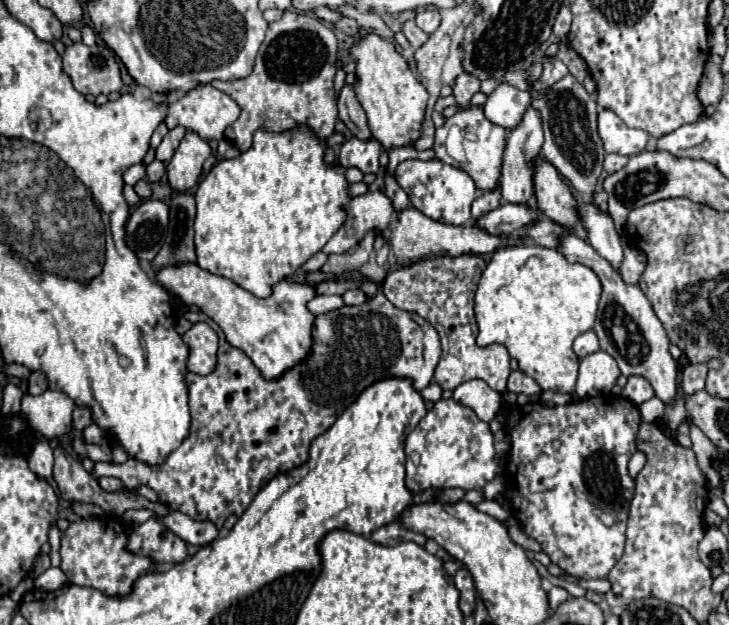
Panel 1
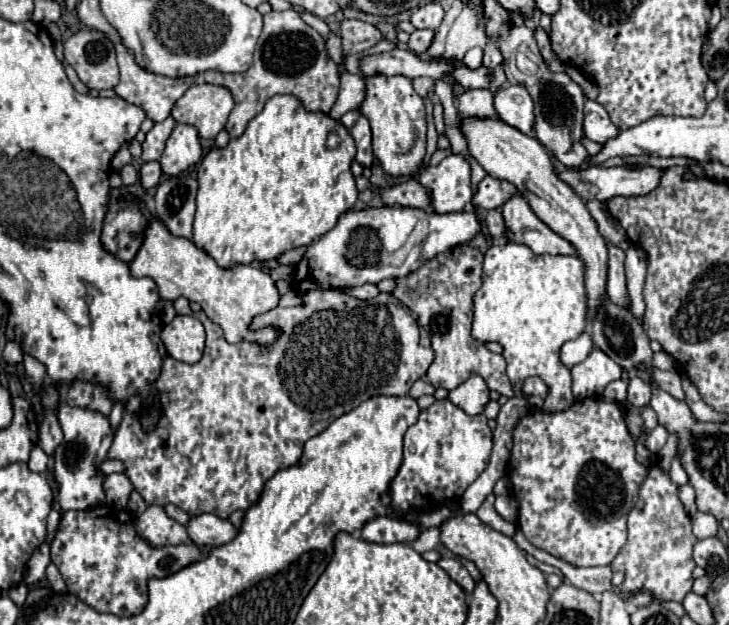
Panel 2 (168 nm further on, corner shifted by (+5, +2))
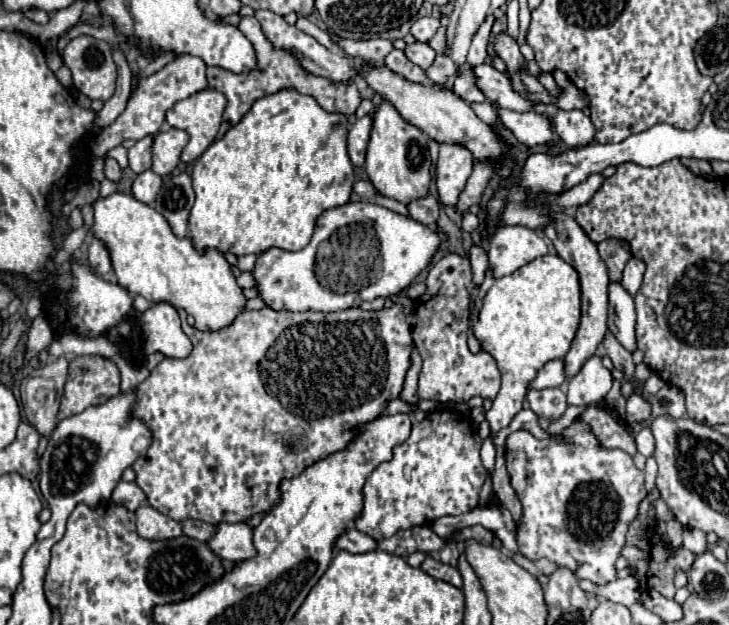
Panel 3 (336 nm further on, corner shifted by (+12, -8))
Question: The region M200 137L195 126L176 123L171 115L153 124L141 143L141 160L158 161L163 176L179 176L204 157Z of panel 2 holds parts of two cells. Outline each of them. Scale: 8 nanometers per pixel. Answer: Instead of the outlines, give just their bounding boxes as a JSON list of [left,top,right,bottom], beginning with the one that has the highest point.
[[141,115,176,162],[158,123,204,176]]

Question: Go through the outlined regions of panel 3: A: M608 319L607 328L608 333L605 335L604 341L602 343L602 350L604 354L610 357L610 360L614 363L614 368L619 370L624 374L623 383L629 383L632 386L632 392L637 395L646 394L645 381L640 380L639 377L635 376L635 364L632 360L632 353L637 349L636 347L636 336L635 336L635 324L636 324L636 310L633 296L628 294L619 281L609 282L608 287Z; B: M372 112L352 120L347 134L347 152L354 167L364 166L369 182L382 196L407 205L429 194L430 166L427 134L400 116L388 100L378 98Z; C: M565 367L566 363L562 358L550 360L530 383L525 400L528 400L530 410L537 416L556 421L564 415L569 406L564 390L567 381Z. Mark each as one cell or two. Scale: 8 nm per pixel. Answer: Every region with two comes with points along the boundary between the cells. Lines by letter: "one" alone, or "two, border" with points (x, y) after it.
A: two, border (608, 332), (620, 342), (632, 352)
B: two, border (369, 114), (371, 125), (363, 165)
C: two, border (563, 388), (559, 386), (530, 389)

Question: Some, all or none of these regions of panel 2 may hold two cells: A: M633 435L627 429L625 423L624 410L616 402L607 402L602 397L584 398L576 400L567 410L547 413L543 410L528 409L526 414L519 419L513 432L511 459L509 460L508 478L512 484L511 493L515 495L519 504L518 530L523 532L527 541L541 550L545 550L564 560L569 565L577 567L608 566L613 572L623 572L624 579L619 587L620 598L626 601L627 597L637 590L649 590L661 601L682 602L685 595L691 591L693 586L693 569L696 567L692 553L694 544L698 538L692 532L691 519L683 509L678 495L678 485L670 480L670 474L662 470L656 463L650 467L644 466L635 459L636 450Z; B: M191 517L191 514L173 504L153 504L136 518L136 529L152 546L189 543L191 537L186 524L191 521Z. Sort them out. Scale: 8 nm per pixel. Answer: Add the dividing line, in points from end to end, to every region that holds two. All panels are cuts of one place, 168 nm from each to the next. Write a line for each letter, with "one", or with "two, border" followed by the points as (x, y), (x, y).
A: two, border (648, 467), (647, 474), (639, 486), (635, 503), (627, 515), (626, 541), (610, 564)
B: two, border (164, 506), (164, 510), (171, 517), (185, 526)

